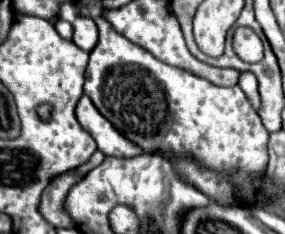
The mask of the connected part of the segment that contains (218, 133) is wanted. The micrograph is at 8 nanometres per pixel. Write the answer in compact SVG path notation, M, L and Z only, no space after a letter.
M98 16L98 44L90 52L90 62L86 68L86 82L84 82L84 94L90 96L92 104L98 108L98 112L108 118L128 140L142 146L144 150L162 148L166 152L174 152L178 156L194 156L200 164L208 168L218 168L220 172L234 172L236 180L240 182L240 190L250 194L250 176L264 172L268 166L268 132L260 120L260 116L250 106L246 94L240 90L240 86L222 88L214 86L212 82L182 70L174 68L170 64L160 62L144 48L132 44L122 34L118 34L112 24Z

